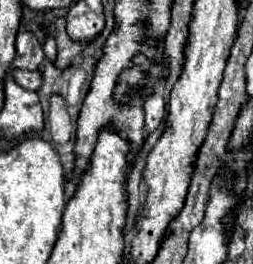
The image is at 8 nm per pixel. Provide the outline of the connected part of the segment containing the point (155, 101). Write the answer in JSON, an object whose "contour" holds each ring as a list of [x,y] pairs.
{"contour":[[[154,93],[152,97],[148,97],[148,99],[144,101],[144,117],[146,117],[144,129],[146,129],[148,133],[152,133],[152,131],[164,121],[164,117],[166,117],[166,107],[164,107],[164,99],[162,99],[160,93]]]}

